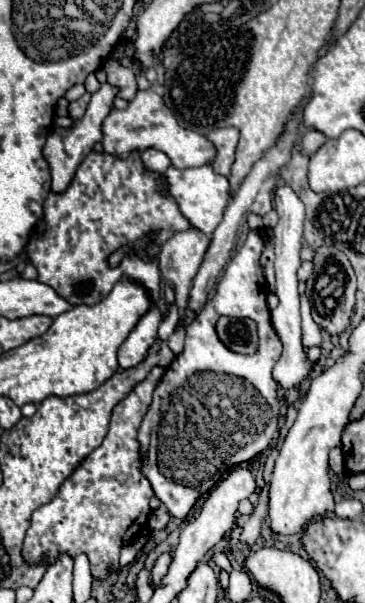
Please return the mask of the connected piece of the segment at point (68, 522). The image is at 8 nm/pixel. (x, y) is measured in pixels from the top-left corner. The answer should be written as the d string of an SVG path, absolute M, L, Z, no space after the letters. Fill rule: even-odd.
M154 366L152 372L114 406L110 430L104 442L80 462L50 502L32 512L32 522L22 546L22 558L30 566L50 566L60 558L60 554L68 554L72 558L76 554L86 554L90 558L92 576L96 580L104 580L110 572L118 570L122 546L148 530L148 500L154 494L148 480L140 474L136 432L152 402L152 390L160 382L162 374L164 368Z

